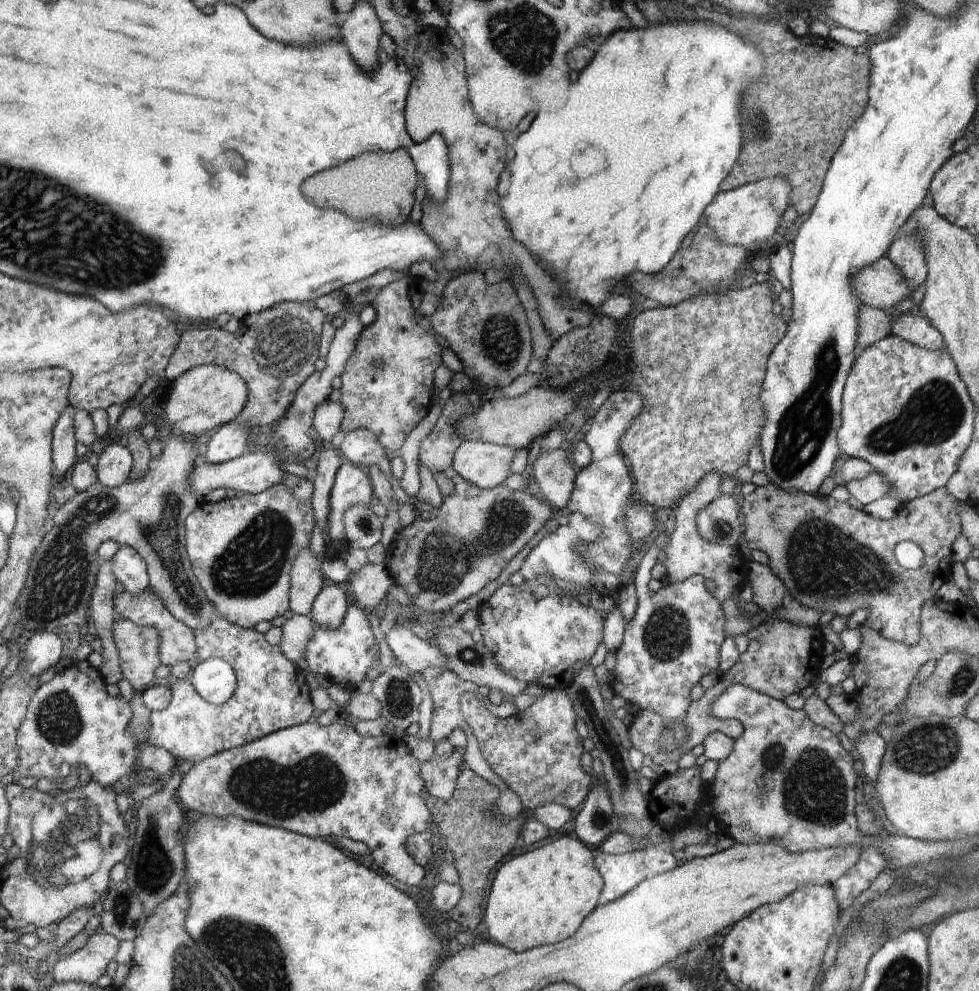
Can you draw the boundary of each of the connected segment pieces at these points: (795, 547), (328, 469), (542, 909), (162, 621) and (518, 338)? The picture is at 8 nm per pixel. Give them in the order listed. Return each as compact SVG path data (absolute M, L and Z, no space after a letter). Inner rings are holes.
M766 485L764 487L757 487L752 494L744 496L744 500L740 505L740 512L742 514L742 521L744 525L744 542L745 547L750 550L762 550L769 558L769 567L772 572L784 583L788 592L800 602L805 610L820 610L820 612L832 612L835 616L850 616L854 611L860 610L860 608L868 608L868 618L865 624L868 624L872 630L876 630L878 634L896 642L904 642L908 646L916 644L921 634L921 612L923 610L922 604L930 598L936 597L936 591L940 588L945 578L949 578L951 574L952 564L952 543L961 534L961 520L958 516L958 501L948 492L946 487L939 488L932 491L930 494L915 498L911 501L906 501L900 507L898 514L892 518L892 520L883 521L873 516L870 516L863 510L854 509L847 502L839 502L830 496L820 495L818 493L806 494L805 492L784 492L784 490L778 490L774 485ZM910 536L922 536L922 548L924 548L924 566L917 569L902 568L900 564L896 562L896 558L893 557L893 550L896 548L896 544L902 542L900 540L908 540Z
M324 447L316 456L318 464L317 473L313 480L313 513L322 532L326 532L326 526L328 526L330 519L330 507L328 506L330 490L334 486L336 473L344 459L340 450L331 447Z
M562 837L506 860L496 872L488 894L484 912L486 938L506 946L515 953L572 938L572 935L581 928L584 919L599 905L598 899L604 886L602 876L593 862L594 853L595 850L587 847L580 839Z
M148 587L146 590L142 590L140 594L130 594L124 589L120 594L113 594L112 604L117 618L134 622L136 626L154 628L158 632L158 636L160 636L159 657L162 665L172 668L178 662L194 663L196 643L192 629L183 622L176 620L168 612L164 602L156 596L156 592L152 588Z
M469 271L450 280L444 287L444 294L438 302L436 312L432 316L427 316L426 322L432 325L435 332L448 340L449 348L462 362L463 372L468 374L470 380L489 391L502 389L527 372L526 366L532 358L532 334L526 312L510 284L511 281L488 284L482 282L482 276L481 272Z

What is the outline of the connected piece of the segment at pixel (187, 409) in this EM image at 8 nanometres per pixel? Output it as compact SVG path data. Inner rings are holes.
M197 366L170 381L161 406L162 416L157 421L162 433L180 434L185 439L200 438L215 426L222 426L242 412L248 399L248 383L236 372L220 366Z

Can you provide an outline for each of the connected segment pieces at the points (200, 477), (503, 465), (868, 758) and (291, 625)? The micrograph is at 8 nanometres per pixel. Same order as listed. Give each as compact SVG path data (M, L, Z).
M267 448L253 451L252 454L245 452L242 456L220 463L210 463L200 456L194 460L194 470L190 474L190 490L199 494L200 497L216 488L236 490L240 494L256 494L270 488L270 486L284 482L285 471L280 468L281 461L281 457L276 452Z
M464 440L454 453L454 470L478 488L490 490L510 476L515 452L512 446Z
M864 732L858 736L854 746L862 759L864 772L868 781L875 784L878 779L878 770L880 762L885 752L885 742L882 736L877 732Z
M293 615L281 626L282 640L279 647L282 654L292 664L297 664L301 658L306 658L306 648L314 634L315 623L308 615Z

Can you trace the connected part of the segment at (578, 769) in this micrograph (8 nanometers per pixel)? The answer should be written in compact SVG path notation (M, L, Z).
M547 689L545 696L535 699L525 711L518 711L511 717L498 719L492 716L481 699L471 692L462 694L459 702L464 720L472 729L479 744L482 758L490 765L492 772L500 776L521 798L523 808L534 810L550 803L566 806L568 810L581 808L591 786L595 783L592 776L582 768L580 756L584 754L583 738L576 730L576 711L566 690Z

